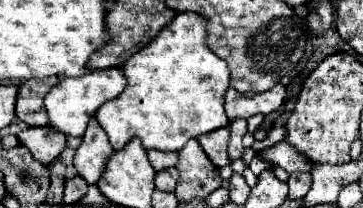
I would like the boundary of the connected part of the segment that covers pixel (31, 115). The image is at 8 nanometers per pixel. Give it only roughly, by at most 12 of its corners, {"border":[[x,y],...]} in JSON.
{"border":[[62,76],[22,82],[16,116],[28,126],[46,126],[44,96]]}

